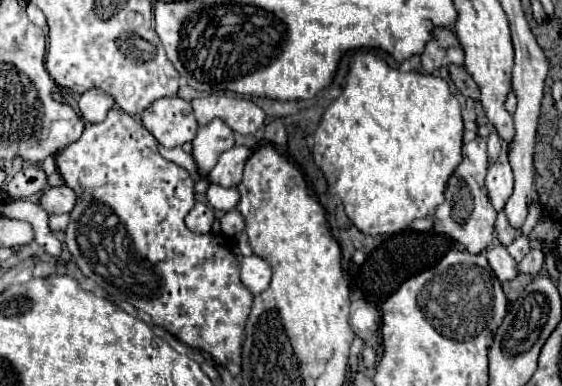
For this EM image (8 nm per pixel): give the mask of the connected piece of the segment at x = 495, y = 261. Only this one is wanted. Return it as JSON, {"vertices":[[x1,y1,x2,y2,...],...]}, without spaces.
{"vertices":[[499,244,499,246,487,248,485,254,487,254,487,260,489,260,493,272,497,274,497,278,499,278,501,282,513,280,513,278,519,274,519,270,517,270,517,262,511,258,511,254,507,252,505,246]]}

